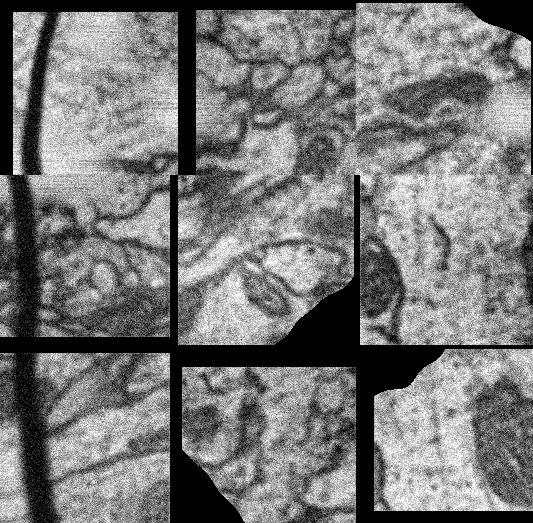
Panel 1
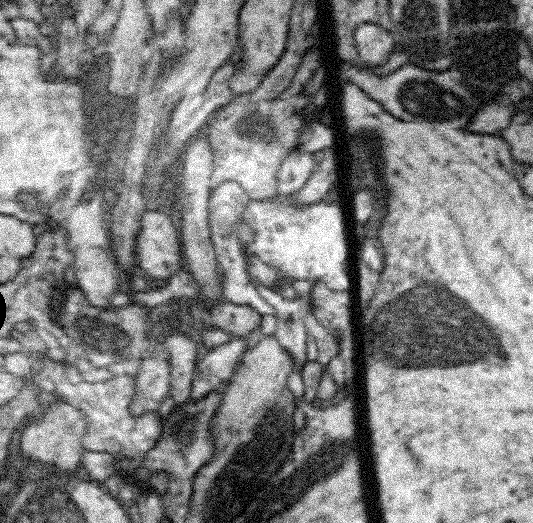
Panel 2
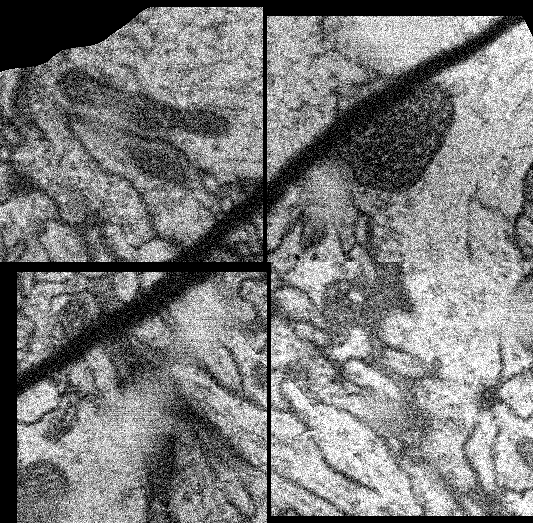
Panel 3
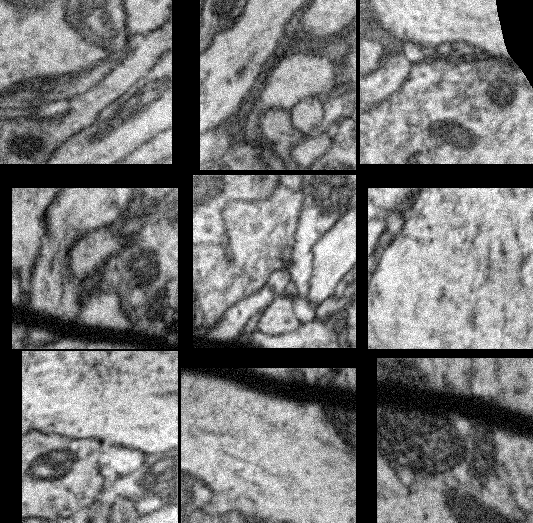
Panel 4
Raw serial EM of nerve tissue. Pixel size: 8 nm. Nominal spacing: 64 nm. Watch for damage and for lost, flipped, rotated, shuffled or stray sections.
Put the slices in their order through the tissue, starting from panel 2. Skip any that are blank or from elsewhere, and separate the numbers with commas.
2, 3, 1, 4

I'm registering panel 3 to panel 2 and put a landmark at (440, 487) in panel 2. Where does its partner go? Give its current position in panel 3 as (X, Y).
(333, 36)

